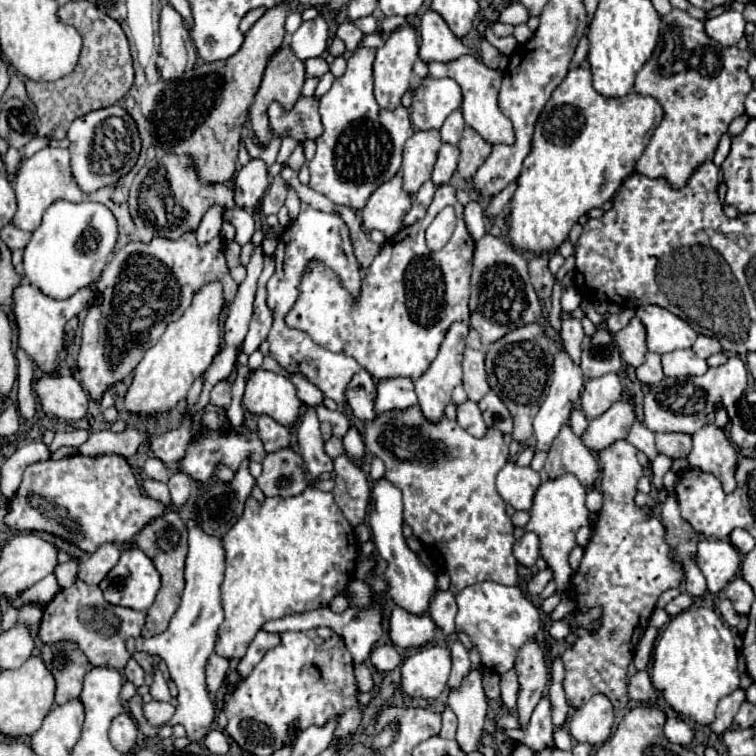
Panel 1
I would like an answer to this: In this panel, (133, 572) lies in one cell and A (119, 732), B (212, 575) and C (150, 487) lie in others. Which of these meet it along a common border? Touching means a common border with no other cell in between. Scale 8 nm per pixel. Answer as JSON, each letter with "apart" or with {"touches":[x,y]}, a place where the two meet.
{"A":"apart","B":"apart","C":"apart"}

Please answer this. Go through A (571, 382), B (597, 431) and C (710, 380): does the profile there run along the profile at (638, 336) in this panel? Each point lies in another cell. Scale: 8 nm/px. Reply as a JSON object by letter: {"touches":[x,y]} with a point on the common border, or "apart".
{"A":"apart","B":"apart","C":"apart"}

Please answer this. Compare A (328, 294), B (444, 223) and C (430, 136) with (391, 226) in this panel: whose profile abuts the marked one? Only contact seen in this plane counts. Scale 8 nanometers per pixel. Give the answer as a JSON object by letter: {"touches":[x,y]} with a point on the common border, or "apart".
{"A":{"touches":[395,233]},"B":"apart","C":{"touches":[402,186]}}

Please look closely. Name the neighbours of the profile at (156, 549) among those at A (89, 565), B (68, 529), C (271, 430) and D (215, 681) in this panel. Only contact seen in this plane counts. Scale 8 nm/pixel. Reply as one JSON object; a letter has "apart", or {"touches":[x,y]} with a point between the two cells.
{"A":"apart","B":{"touches":[149,523]},"C":"apart","D":"apart"}

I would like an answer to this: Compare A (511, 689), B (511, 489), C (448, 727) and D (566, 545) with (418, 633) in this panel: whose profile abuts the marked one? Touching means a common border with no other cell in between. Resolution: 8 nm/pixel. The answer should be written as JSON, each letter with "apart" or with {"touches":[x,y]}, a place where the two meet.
{"A":"apart","B":"apart","C":"apart","D":"apart"}

